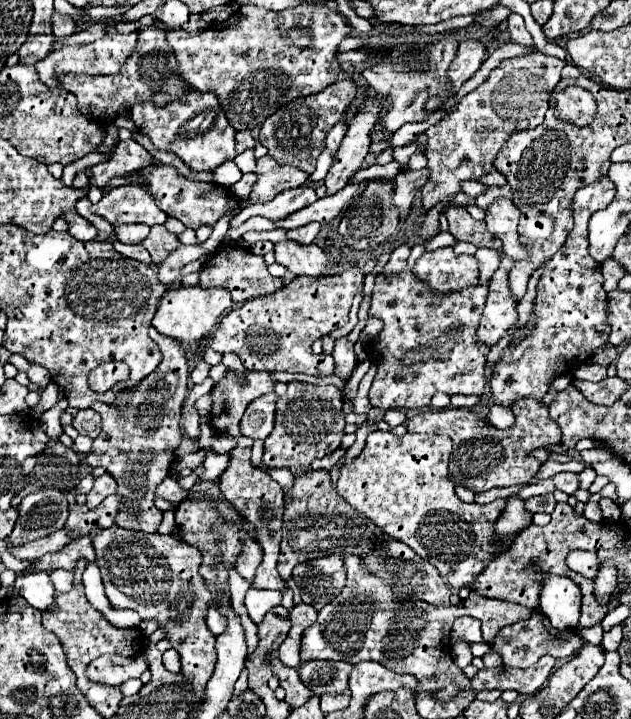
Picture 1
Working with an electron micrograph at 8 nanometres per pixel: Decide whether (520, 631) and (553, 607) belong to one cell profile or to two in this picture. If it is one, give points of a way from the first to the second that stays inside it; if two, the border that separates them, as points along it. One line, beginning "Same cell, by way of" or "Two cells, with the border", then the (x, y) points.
Two cells, with the border (538, 609), (547, 615), (547, 618), (549, 618), (555, 628), (559, 630), (576, 629)

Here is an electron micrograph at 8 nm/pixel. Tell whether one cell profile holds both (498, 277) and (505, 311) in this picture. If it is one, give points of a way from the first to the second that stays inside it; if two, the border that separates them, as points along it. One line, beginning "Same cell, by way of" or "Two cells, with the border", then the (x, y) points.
Same cell, by way of (503, 294)

